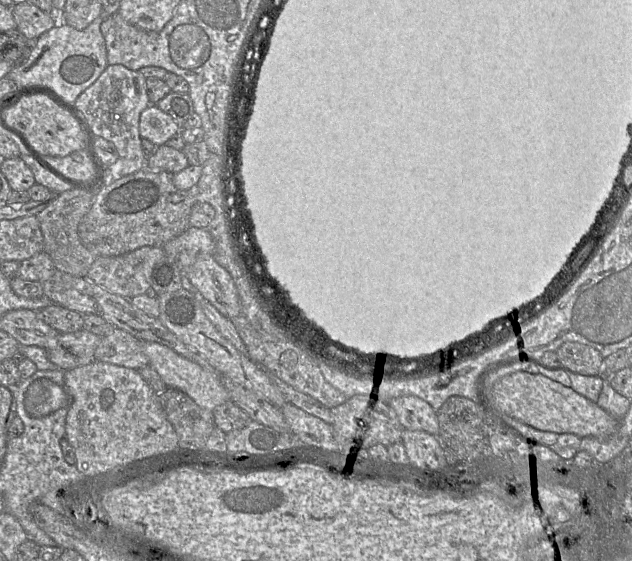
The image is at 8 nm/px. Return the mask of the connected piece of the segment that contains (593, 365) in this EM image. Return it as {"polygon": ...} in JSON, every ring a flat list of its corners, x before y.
{"polygon":[[566,342,557,353,566,370,585,376,602,374,604,358,593,347,578,342]]}

